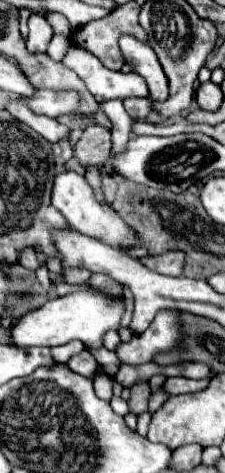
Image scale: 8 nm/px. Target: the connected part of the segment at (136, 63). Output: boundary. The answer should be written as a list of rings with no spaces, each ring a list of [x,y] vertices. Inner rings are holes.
[[[123,35],[119,39],[119,47],[121,47],[125,63],[131,65],[131,69],[147,81],[151,99],[163,101],[169,95],[169,83],[167,83],[167,77],[161,69],[161,63],[157,61],[157,55],[153,53],[153,49],[147,43],[143,43],[131,35]]]

